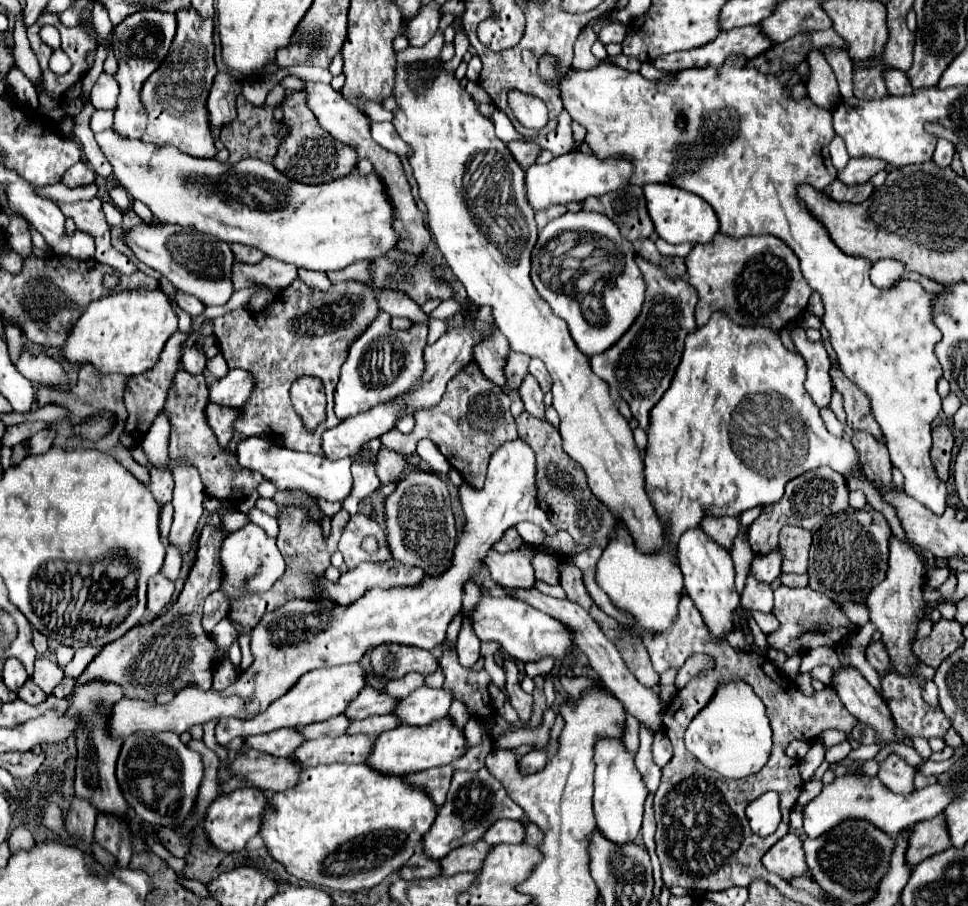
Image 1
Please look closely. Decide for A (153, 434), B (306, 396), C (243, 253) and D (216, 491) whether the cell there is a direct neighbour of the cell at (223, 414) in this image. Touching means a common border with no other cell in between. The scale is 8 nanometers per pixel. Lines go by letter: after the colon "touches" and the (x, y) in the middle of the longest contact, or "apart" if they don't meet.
A: apart
B: apart
C: apart
D: touches (212, 429)

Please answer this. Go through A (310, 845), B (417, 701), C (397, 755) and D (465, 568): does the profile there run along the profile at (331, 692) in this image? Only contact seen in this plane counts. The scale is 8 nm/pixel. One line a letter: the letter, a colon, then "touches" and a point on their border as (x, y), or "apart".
A: apart
B: apart
C: apart
D: touches (287, 691)

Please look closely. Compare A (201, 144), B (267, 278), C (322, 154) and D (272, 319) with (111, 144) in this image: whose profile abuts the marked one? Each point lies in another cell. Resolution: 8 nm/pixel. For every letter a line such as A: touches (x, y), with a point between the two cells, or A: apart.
A: touches (177, 148)
B: touches (282, 260)
C: touches (307, 183)
D: touches (387, 253)

